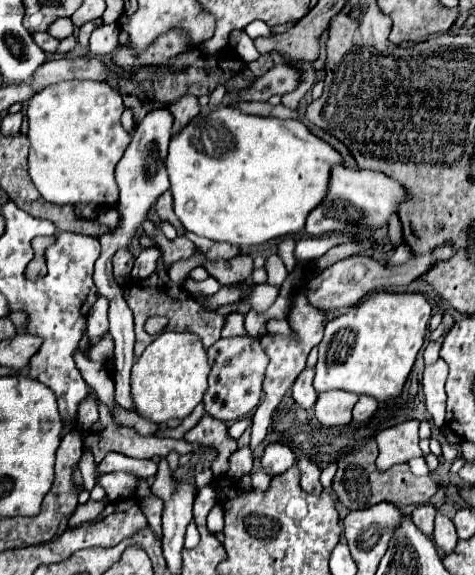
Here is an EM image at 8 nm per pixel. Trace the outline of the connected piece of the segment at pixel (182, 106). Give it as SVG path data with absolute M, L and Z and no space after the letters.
M183 96L167 108L171 108L173 114L173 134L177 134L177 130L187 126L187 122L199 114L199 102L195 96Z

